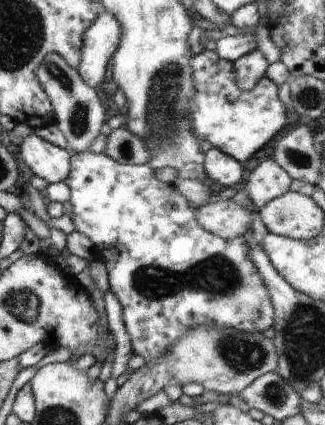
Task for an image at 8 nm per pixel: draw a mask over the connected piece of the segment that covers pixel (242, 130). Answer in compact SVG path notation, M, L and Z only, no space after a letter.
M204 49L203 52L195 54L191 58L191 67L195 93L193 101L190 102L190 124L201 141L207 140L213 148L224 151L243 165L275 135L290 127L285 114L287 109L277 94L279 87L266 75L250 90L241 89L236 82L234 63L221 59L215 50Z

